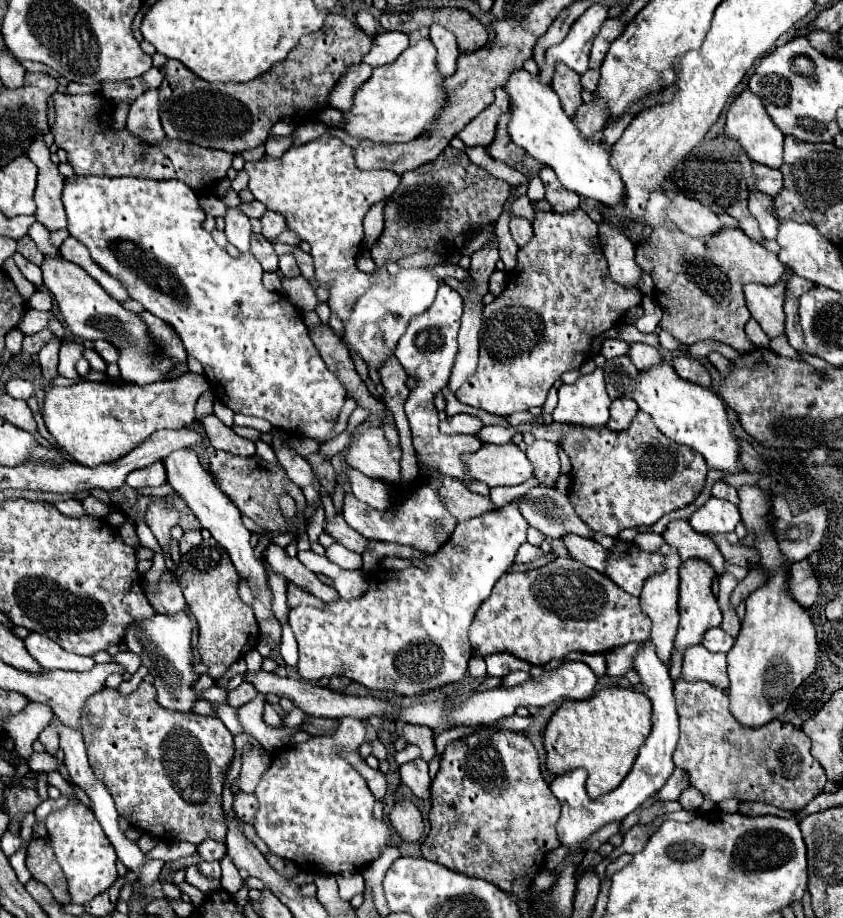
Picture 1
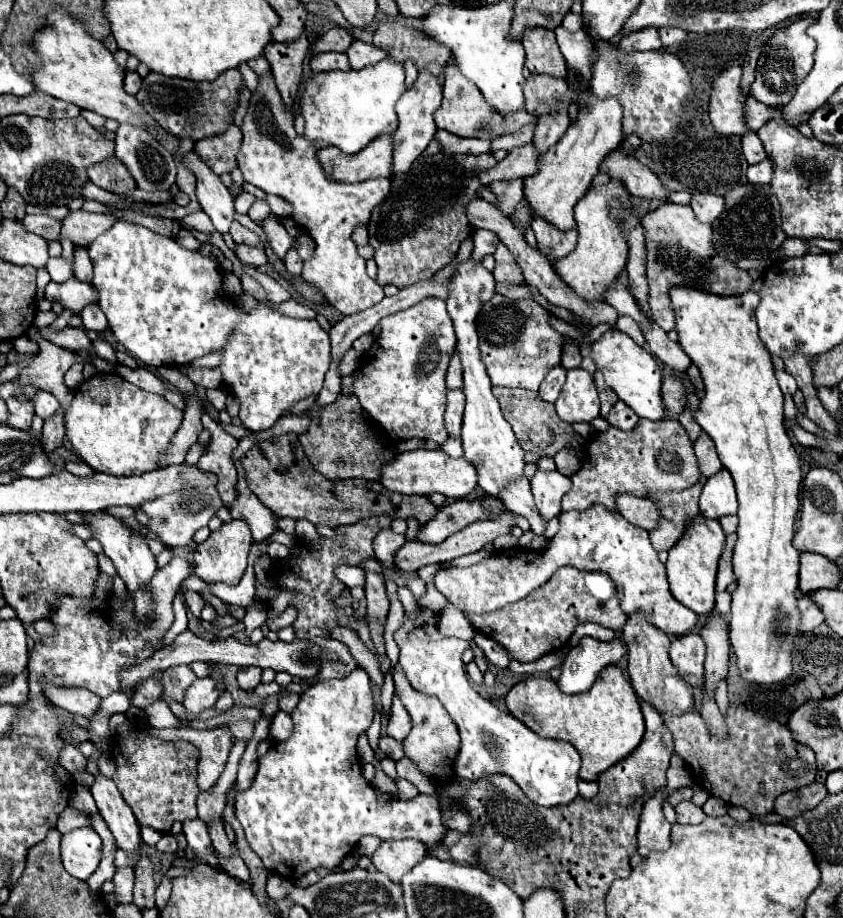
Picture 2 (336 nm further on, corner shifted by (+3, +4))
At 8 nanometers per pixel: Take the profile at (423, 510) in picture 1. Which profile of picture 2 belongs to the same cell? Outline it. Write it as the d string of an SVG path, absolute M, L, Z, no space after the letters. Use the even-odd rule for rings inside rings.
M391 528L381 530L381 534L377 534L377 538L373 540L373 548L375 548L375 558L387 566L387 568L395 568L395 554L397 550L405 544L405 536L393 534Z

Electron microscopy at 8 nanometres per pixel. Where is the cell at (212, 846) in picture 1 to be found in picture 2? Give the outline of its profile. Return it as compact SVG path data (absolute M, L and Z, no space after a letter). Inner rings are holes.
M201 818L185 820L183 822L183 834L187 838L187 844L195 850L195 860L201 860L209 866L219 868L219 862L211 852L211 840L207 834L207 824Z

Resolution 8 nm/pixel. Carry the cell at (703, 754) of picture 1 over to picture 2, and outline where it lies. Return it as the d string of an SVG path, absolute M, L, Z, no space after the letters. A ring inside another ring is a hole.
M731 706L725 714L725 722L729 726L729 736L717 740L717 736L709 734L701 714L695 710L665 720L675 740L675 754L693 768L695 780L705 786L711 796L761 816L773 812L773 802L781 792L815 782L817 766L813 750L795 742L783 724L741 706Z

